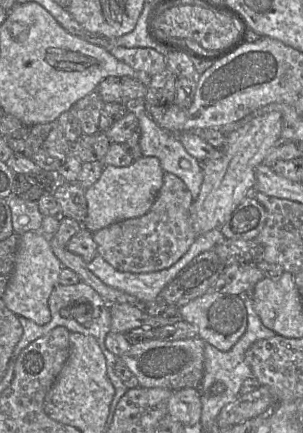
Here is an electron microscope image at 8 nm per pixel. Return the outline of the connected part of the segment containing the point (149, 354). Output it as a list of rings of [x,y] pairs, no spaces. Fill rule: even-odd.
[[[200,337],[177,341],[151,339],[132,345],[119,359],[136,376],[141,387],[172,391],[198,389],[204,377],[204,346],[205,342]]]

